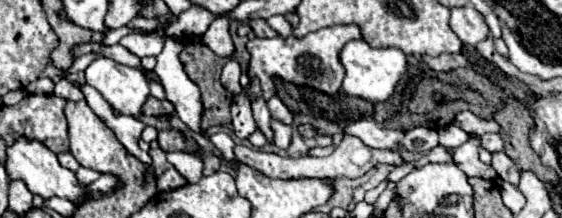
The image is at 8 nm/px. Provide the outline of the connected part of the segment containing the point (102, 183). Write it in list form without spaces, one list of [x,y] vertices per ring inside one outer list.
[[[102,174],[94,184],[88,186],[88,192],[96,194],[96,192],[112,192],[114,186],[120,184],[120,176],[114,176],[114,174]]]

